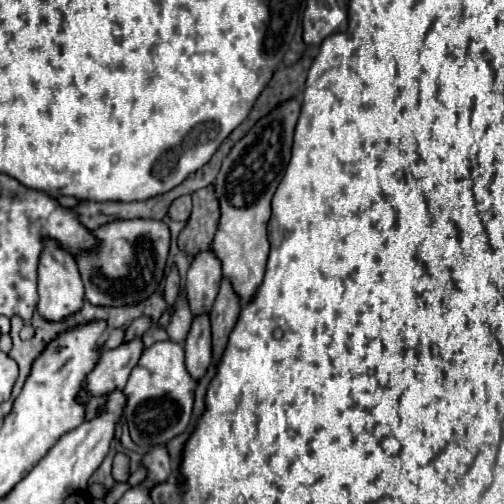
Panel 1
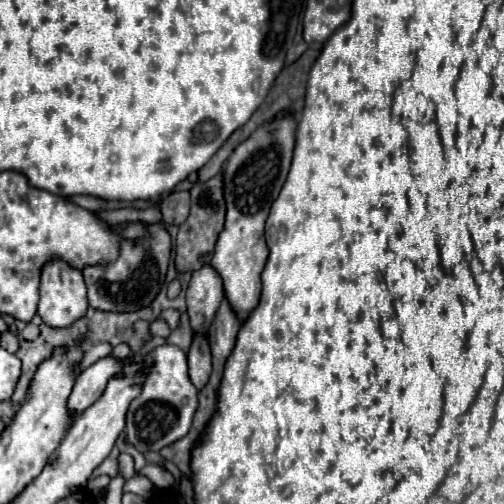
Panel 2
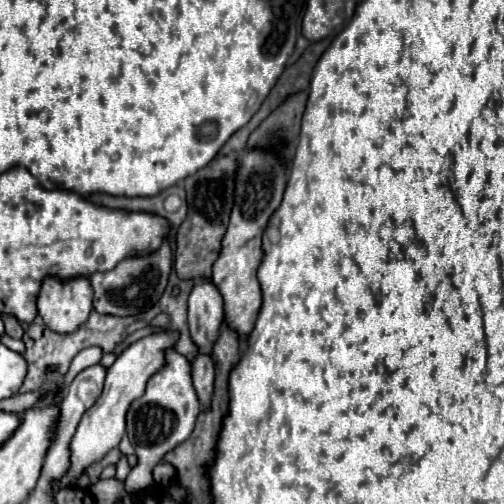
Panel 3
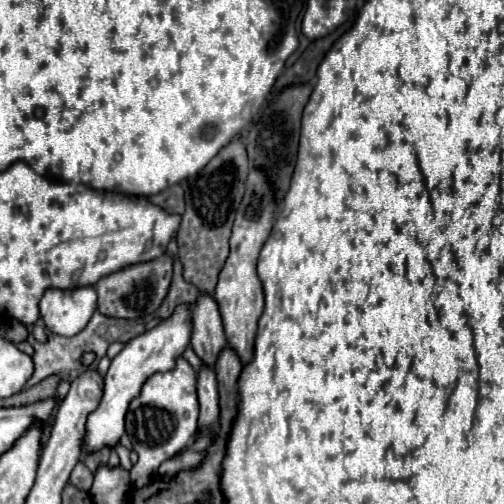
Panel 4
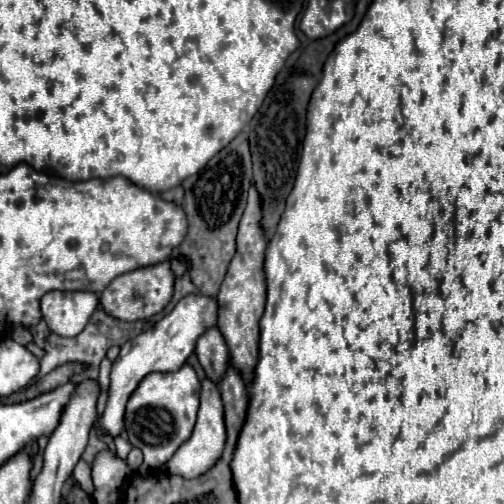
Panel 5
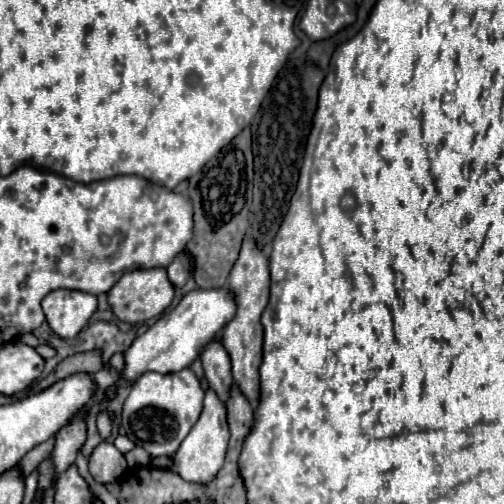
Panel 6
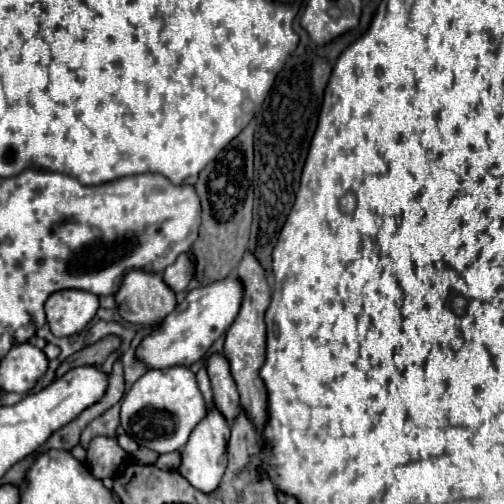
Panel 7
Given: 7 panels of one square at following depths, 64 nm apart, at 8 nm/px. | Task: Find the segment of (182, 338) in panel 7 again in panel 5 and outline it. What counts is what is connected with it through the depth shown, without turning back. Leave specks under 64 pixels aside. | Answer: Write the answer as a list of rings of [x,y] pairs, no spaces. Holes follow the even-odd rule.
[[[188,294],[182,298],[170,314],[166,314],[160,322],[156,322],[152,328],[136,336],[134,340],[128,340],[122,350],[118,360],[112,364],[112,376],[110,376],[110,396],[106,404],[106,412],[96,422],[94,426],[106,430],[112,436],[118,436],[122,432],[122,418],[124,418],[124,406],[130,398],[130,394],[136,390],[138,382],[150,374],[150,372],[176,372],[180,370],[186,360],[194,354],[196,340],[208,330],[218,324],[218,304],[214,296],[204,296],[204,294]]]

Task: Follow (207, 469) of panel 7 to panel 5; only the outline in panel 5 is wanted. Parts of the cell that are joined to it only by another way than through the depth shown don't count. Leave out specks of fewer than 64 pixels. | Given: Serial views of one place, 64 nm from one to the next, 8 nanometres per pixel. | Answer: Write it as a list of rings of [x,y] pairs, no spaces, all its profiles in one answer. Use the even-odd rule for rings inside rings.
[[[206,378],[202,382],[202,396],[200,396],[200,410],[198,410],[196,428],[192,430],[192,436],[176,450],[172,460],[168,460],[168,464],[164,464],[162,470],[166,474],[184,476],[186,480],[202,476],[204,472],[210,472],[216,466],[216,462],[222,456],[224,444],[226,444],[226,426],[224,426],[224,406],[222,406],[222,398],[220,398],[220,390],[214,382],[210,382]]]

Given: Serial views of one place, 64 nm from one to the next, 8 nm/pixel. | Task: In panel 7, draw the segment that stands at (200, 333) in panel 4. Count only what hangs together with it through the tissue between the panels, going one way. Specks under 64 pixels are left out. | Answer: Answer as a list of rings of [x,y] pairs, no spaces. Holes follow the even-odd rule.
[[[214,354],[208,358],[208,376],[212,382],[212,392],[214,392],[214,402],[218,412],[232,424],[236,416],[240,416],[240,396],[234,384],[234,378],[230,374],[228,360],[222,354]]]

